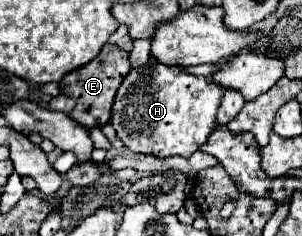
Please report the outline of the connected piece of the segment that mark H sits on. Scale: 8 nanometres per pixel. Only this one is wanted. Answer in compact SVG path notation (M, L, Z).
M151 57L149 65L133 67L123 79L113 101L109 123L123 145L133 153L155 155L159 159L173 155L189 157L215 129L215 113L223 91L225 89L209 77L185 73L179 65L165 65Z

